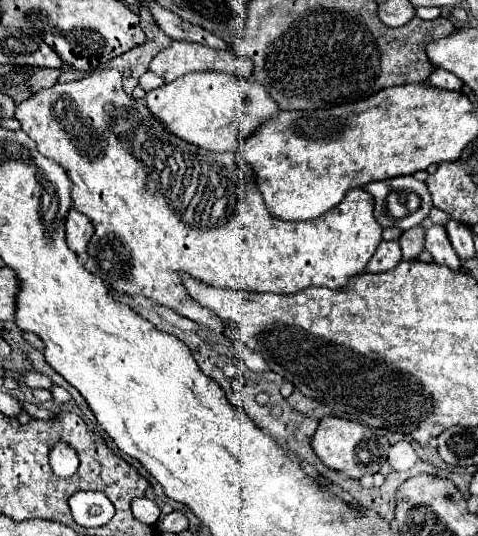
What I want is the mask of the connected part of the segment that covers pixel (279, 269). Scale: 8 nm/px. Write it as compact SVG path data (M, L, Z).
M102 70L102 72L92 72L88 74L86 78L82 80L74 80L74 82L64 82L64 84L56 84L52 88L46 88L46 90L40 90L38 94L34 94L32 98L24 100L18 108L16 108L16 118L20 120L22 124L22 130L34 138L36 146L38 146L38 152L56 160L58 164L62 164L72 180L72 202L74 202L74 208L82 214L86 214L92 224L94 224L94 236L92 240L88 242L88 260L86 260L86 268L96 274L98 278L102 278L108 286L112 286L116 292L122 292L122 294L128 294L128 296L146 296L150 300L154 300L156 304L160 306L166 306L166 308L172 308L176 314L184 316L184 318L190 318L194 320L198 326L202 326L206 332L208 332L208 338L214 340L214 342L220 342L224 346L224 350L220 352L222 356L232 356L232 358L238 358L240 350L244 348L244 344L240 344L240 340L236 338L228 338L226 334L226 326L224 322L212 314L212 310L204 308L200 310L198 302L194 302L188 294L186 294L186 288L180 280L182 274L188 274L192 278L196 278L198 282L204 282L204 284L212 284L216 288L236 288L236 290L254 290L254 292L276 292L276 294L294 294L294 292L300 292L304 288L310 288L310 286L328 286L332 290L338 290L338 288L346 288L350 278L362 274L372 258L372 254L376 252L376 246L382 242L382 228L380 224L374 220L374 214L372 214L372 208L374 208L374 202L372 202L372 196L362 190L362 188L356 188L356 190L350 190L344 200L334 206L332 210L320 214L318 218L314 220L304 220L304 222L284 222L284 220L278 220L278 218L272 218L264 206L264 200L262 200L262 194L256 186L256 178L254 178L254 172L248 170L248 176L242 176L240 174L240 166L236 162L236 154L234 152L224 152L224 154L218 154L218 152L204 152L202 148L194 146L194 144L188 144L176 136L172 136L150 112L148 108L144 106L142 100L136 100L132 98L130 94L126 94L122 90L122 78L120 78L120 72L118 70Z

